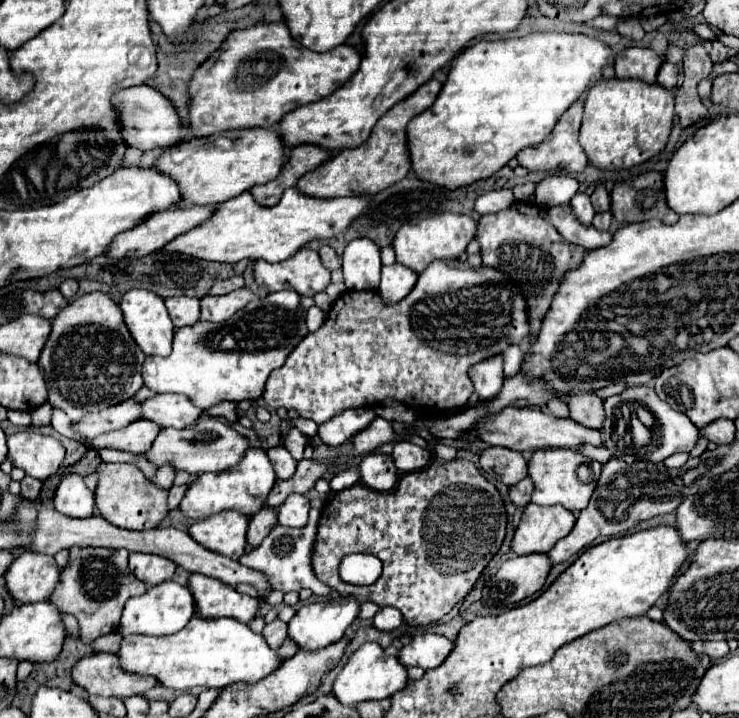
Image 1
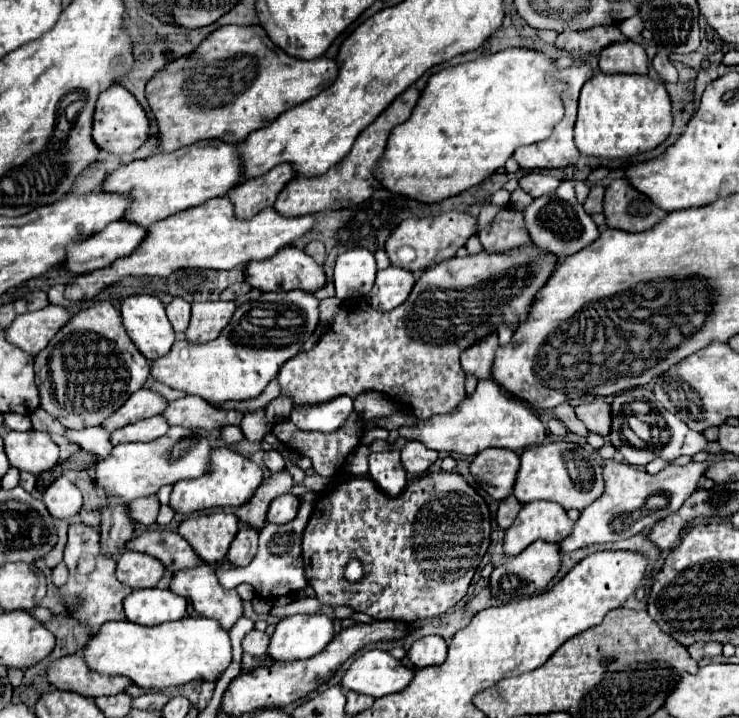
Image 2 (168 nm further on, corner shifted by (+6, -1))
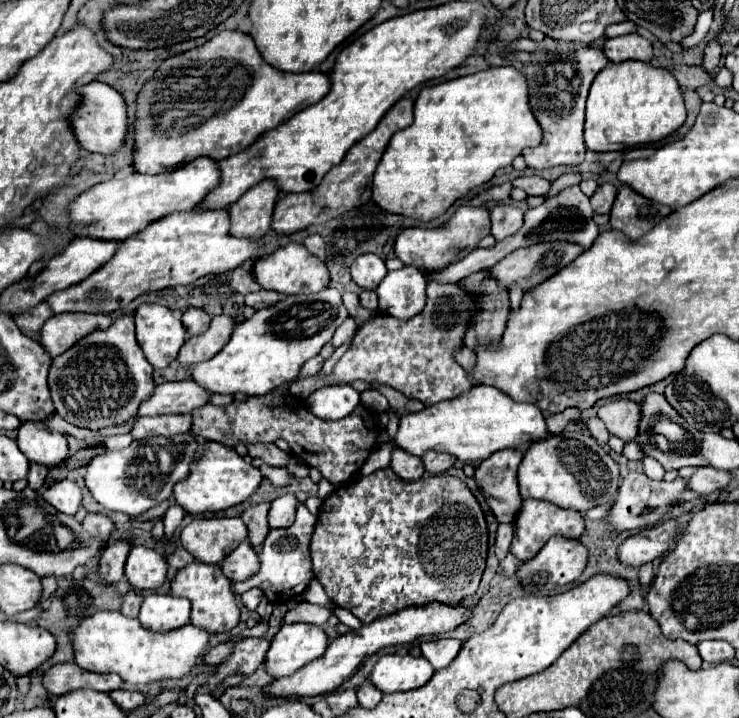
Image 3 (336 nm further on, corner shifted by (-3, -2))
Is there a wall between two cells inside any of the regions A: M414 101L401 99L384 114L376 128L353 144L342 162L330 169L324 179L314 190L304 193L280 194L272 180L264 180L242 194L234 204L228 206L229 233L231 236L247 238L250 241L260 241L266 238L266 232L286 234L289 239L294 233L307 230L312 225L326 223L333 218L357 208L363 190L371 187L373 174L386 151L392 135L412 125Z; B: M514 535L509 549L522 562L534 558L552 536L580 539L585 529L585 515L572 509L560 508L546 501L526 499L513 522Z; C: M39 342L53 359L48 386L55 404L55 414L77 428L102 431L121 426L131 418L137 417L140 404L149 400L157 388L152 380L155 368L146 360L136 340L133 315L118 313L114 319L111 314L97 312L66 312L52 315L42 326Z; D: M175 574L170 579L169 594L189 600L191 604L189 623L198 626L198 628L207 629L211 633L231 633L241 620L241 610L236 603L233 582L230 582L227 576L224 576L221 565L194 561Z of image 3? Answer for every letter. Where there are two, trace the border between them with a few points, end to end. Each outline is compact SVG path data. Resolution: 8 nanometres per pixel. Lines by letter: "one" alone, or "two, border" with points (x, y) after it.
A: two, border (280, 194), (273, 206), (270, 231)
B: one
C: two, border (113, 319), (107, 328), (88, 333), (53, 359)
D: one

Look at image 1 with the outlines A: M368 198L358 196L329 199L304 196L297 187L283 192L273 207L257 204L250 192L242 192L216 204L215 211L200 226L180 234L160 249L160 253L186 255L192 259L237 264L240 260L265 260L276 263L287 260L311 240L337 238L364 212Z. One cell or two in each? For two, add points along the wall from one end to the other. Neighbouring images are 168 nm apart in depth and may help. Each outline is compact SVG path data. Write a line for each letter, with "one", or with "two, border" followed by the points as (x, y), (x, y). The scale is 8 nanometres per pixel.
A: one

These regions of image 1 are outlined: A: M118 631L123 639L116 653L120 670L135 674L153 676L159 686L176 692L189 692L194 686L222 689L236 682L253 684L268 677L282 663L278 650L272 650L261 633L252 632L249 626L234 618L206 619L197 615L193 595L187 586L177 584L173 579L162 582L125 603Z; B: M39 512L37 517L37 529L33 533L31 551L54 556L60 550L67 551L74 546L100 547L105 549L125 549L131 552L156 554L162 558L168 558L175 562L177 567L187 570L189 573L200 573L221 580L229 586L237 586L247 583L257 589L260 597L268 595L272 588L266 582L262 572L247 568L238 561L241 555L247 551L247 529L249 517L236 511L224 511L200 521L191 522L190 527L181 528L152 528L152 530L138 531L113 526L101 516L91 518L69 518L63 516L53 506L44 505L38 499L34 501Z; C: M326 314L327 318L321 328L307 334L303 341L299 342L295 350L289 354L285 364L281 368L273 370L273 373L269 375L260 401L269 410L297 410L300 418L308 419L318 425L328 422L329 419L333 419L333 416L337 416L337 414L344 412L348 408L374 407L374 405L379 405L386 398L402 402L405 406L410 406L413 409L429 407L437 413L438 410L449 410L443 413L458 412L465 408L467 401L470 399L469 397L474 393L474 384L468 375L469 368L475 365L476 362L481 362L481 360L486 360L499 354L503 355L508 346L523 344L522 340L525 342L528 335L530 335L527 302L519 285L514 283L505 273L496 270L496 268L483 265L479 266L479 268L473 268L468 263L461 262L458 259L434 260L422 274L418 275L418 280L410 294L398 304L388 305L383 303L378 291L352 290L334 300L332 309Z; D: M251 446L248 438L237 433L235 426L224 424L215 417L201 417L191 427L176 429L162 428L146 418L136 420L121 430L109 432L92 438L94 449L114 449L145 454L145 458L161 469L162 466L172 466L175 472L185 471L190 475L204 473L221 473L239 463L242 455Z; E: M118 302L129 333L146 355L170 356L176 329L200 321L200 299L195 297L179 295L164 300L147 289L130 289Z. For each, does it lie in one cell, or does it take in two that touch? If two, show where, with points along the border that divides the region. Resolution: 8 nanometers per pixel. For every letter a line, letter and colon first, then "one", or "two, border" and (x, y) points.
A: two, border (196, 614), (181, 629), (173, 633), (164, 635), (129, 633), (123, 637)
B: two, border (186, 528), (187, 532), (203, 546), (237, 561)
C: one
D: two, border (162, 429), (153, 441), (144, 453)
E: two, border (164, 300), (164, 306), (176, 328)

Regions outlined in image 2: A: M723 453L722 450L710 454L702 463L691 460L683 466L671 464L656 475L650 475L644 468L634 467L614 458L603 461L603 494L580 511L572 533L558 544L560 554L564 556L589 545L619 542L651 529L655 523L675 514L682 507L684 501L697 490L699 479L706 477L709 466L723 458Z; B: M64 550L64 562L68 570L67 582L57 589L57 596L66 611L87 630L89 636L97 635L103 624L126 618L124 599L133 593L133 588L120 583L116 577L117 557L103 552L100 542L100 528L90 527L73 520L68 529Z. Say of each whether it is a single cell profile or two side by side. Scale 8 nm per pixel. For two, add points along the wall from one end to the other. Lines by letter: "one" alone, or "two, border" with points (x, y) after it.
A: one
B: one

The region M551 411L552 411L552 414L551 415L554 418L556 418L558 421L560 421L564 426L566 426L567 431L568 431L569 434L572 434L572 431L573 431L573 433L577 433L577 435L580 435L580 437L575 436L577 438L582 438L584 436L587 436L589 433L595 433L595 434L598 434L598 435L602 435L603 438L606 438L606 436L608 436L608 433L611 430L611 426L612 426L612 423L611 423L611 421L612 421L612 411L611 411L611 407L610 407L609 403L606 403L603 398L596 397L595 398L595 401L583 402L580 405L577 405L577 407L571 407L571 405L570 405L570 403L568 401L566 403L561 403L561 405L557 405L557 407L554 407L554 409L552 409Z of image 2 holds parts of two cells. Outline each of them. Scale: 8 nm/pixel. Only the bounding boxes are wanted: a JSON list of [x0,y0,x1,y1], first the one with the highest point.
[[574,398,612,436],[551,401,590,438]]

